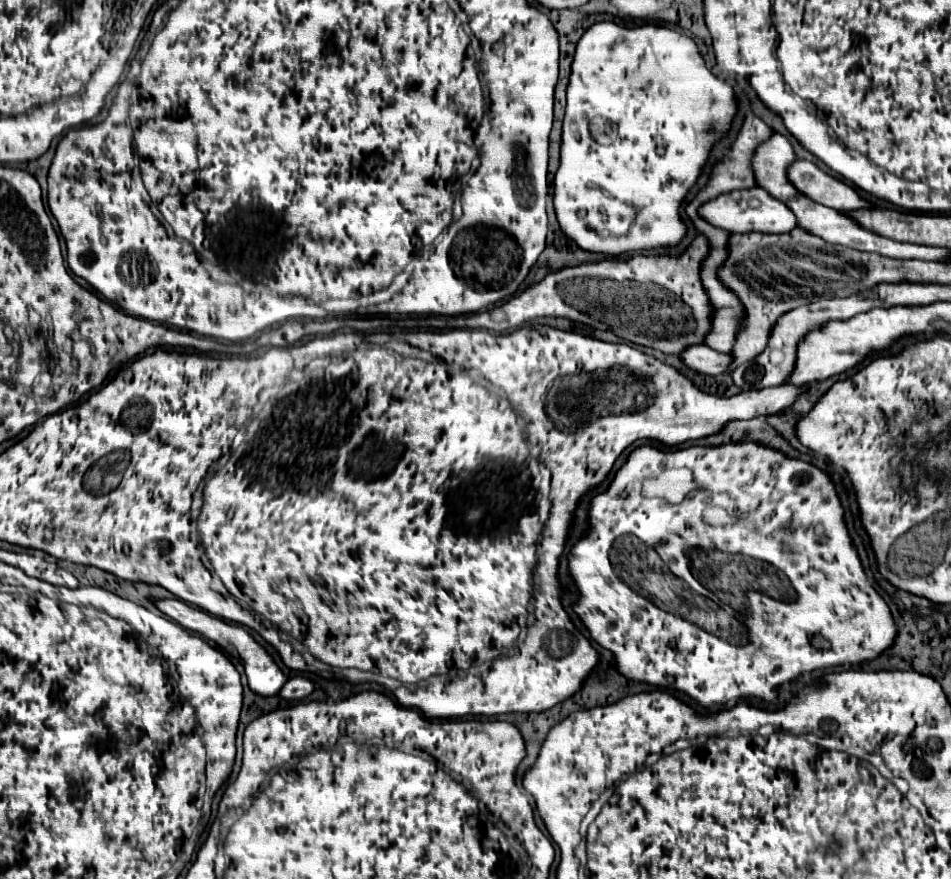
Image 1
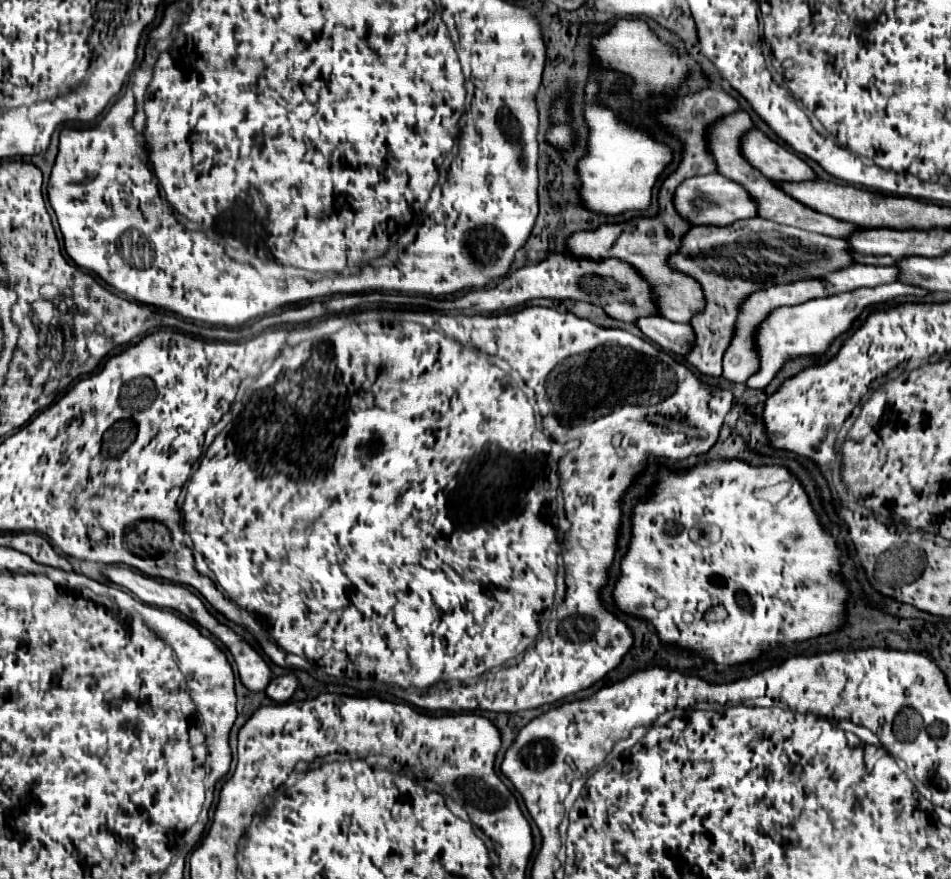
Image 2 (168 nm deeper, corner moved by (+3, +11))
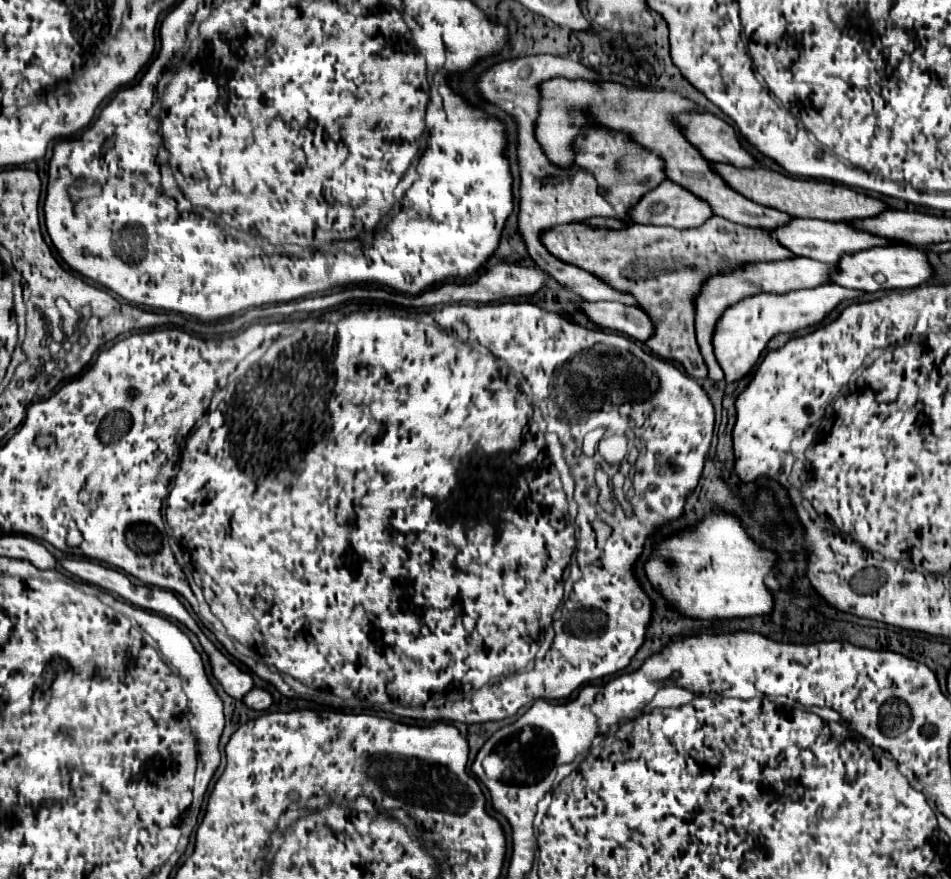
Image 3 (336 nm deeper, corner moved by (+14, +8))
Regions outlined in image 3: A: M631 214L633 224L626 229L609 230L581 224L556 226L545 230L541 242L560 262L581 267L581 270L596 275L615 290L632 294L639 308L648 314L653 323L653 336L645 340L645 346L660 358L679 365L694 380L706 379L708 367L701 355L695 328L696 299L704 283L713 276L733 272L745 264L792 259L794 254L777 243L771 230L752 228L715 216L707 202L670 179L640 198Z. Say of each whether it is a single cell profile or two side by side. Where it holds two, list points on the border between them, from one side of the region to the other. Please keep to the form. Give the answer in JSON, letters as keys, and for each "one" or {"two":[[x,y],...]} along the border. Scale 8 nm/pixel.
{"A":{"two":[[715,216],[706,219],[699,226],[682,229],[667,225],[633,224]]}}

